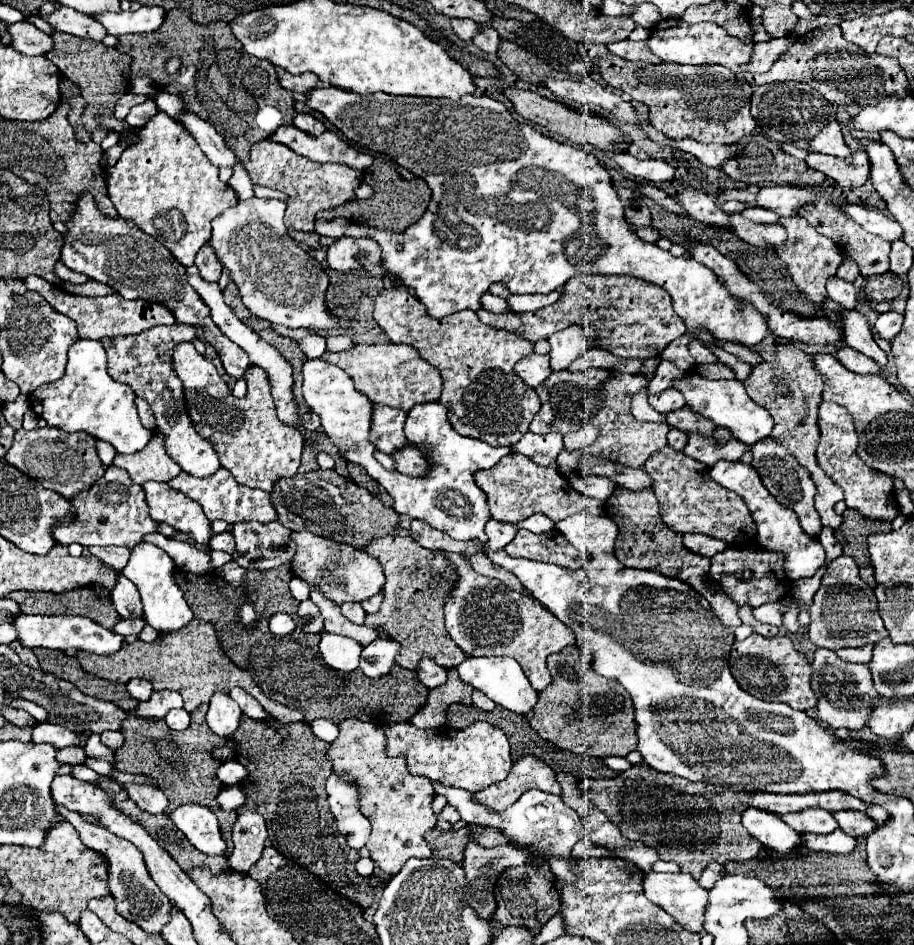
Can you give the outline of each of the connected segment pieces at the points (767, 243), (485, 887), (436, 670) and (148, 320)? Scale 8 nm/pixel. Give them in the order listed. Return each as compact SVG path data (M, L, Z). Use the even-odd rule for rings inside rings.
M732 214L730 224L734 234L750 246L776 248L778 244L786 244L786 230L782 228L782 224L758 224L742 218L740 214Z
M468 842L466 850L464 850L464 862L462 866L466 868L466 886L464 886L464 896L466 896L466 902L486 920L492 918L494 914L494 894L492 894L492 888L496 884L496 878L500 876L500 872L508 866L520 866L520 864L526 864L526 860L530 860L530 850L528 848L518 848L518 844L502 844L502 846L496 846L496 848L484 848L480 846L478 842Z
M426 658L418 666L418 676L420 676L420 682L426 684L426 688L436 688L448 680L448 672Z
M28 276L24 282L30 290L38 290L60 314L66 314L68 318L72 318L78 324L80 338L100 340L104 336L114 338L114 336L122 336L122 334L140 334L158 324L174 324L176 322L174 316L170 314L170 310L164 308L162 304L152 304L146 300L124 300L120 294L110 294L110 296L100 296L100 298L78 296L78 294L70 294L70 292L62 290L60 286L54 286L38 276Z

